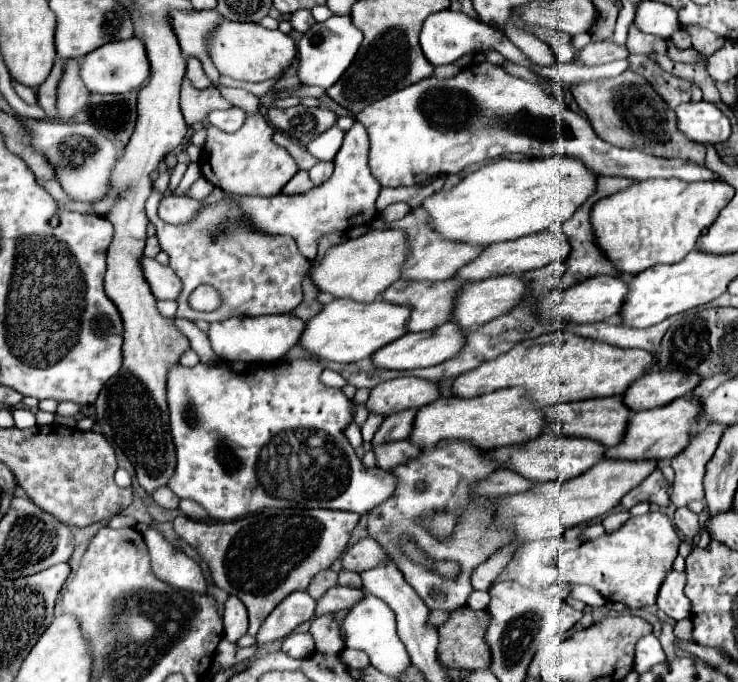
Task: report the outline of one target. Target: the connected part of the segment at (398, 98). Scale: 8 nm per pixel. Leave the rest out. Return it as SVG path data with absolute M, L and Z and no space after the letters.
M489 62L471 64L453 78L425 78L369 104L355 120L367 128L371 138L369 166L373 176L381 186L391 188L421 184L437 174L457 174L465 166L507 154L543 158L557 152L581 156L601 176L627 176L637 182L649 178L717 180L717 174L707 166L681 158L657 158L603 142L587 118L561 106L537 84L511 76Z

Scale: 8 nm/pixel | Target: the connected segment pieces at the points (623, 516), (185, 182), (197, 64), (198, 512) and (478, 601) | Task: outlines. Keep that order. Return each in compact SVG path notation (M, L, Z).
M619 510L619 512L611 512L605 520L603 520L603 526L607 532L615 532L617 528L621 528L621 524L625 524L625 520L629 520L629 512L625 510Z
M189 164L189 168L187 168L187 172L185 172L185 176L183 176L183 180L181 180L181 184L179 184L179 188L177 188L177 194L185 194L185 190L199 178L199 174L201 174L201 170L199 170L199 164Z
M187 58L187 74L185 74L195 88L207 88L211 84L211 80L207 78L207 74L201 68L201 60L199 58Z
M187 498L179 500L179 512L185 514L185 516L189 516L189 518L195 518L195 520L207 520L209 518L207 512L197 502L187 500Z
M473 592L471 596L469 596L469 600L467 600L467 606L469 608L475 608L475 610L485 610L487 606L489 606L489 592Z

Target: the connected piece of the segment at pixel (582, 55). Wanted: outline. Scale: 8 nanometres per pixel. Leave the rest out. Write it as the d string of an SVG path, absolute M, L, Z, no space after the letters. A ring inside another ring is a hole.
M605 38L605 40L595 40L595 42L587 44L579 52L579 62L587 64L587 66L597 66L597 64L607 64L607 62L621 60L627 56L629 56L629 52L625 46L619 46L611 38Z

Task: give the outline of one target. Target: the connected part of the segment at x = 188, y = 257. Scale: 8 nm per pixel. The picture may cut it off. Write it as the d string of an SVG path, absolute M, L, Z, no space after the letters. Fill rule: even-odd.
M153 188L147 200L147 218L157 228L161 250L169 254L169 266L183 282L183 290L177 298L177 316L219 322L233 316L283 314L295 310L301 304L301 282L311 262L299 252L291 236L265 236L253 232L253 228L249 228L249 224L241 218L239 210L225 200L201 210L191 224L173 226L157 216L159 200L161 194ZM199 284L209 284L219 292L221 306L217 310L197 312L187 304L189 294Z

